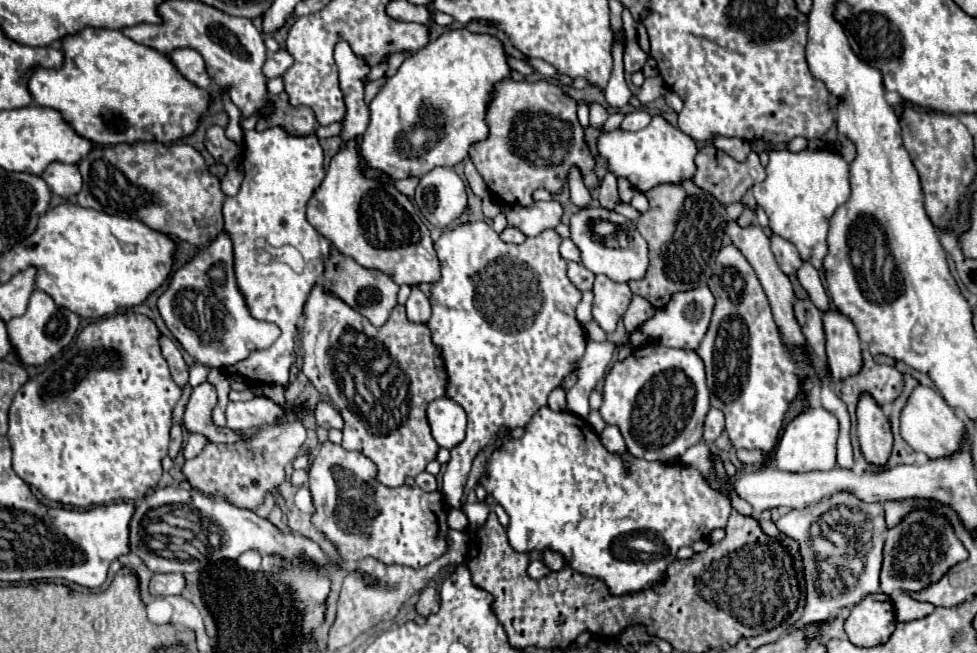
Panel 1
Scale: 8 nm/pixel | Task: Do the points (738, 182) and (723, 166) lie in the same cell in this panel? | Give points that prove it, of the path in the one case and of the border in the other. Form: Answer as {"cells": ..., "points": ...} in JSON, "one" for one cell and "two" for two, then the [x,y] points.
{"cells":"one","points":[[730,170]]}

